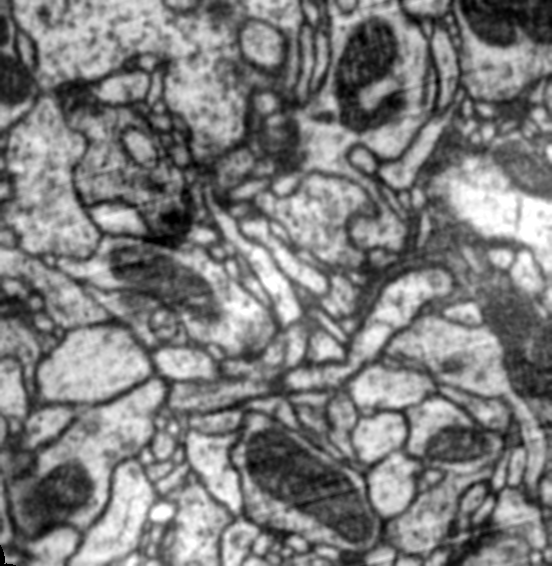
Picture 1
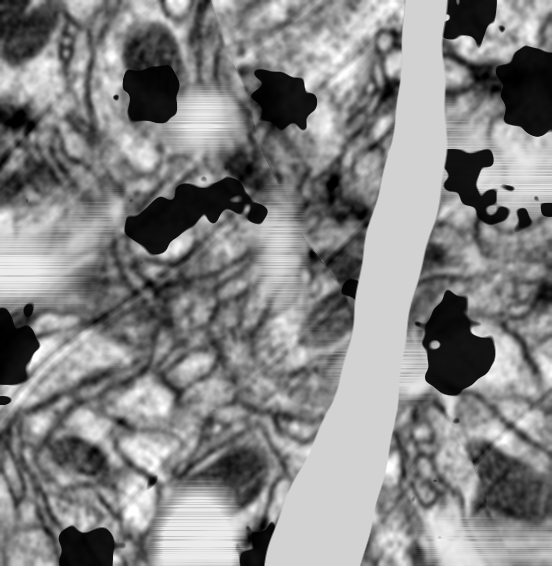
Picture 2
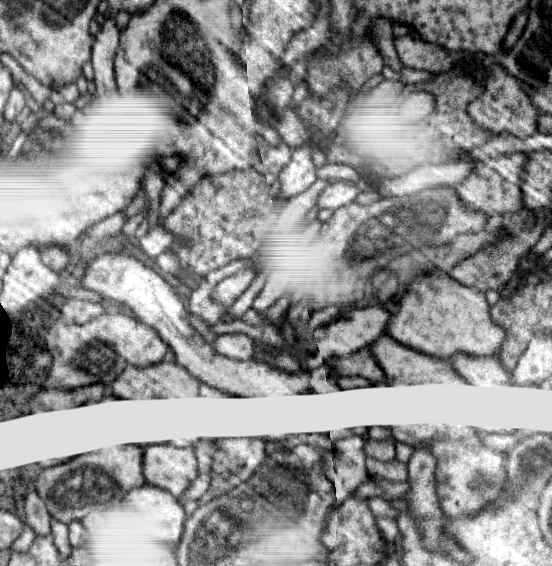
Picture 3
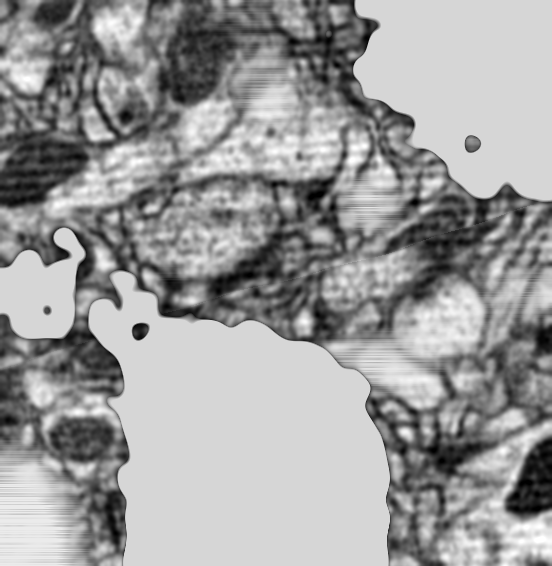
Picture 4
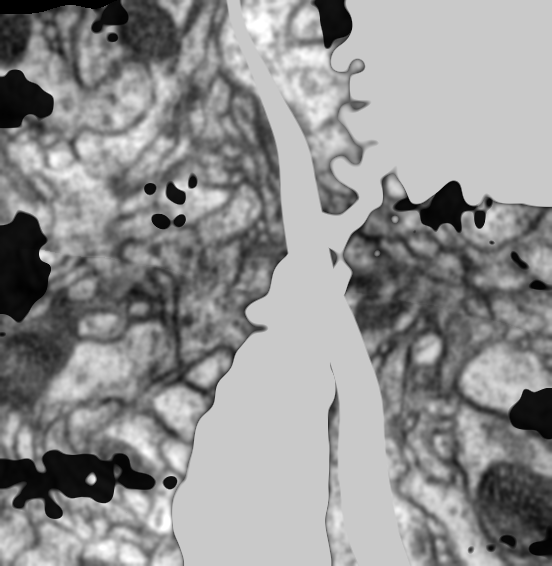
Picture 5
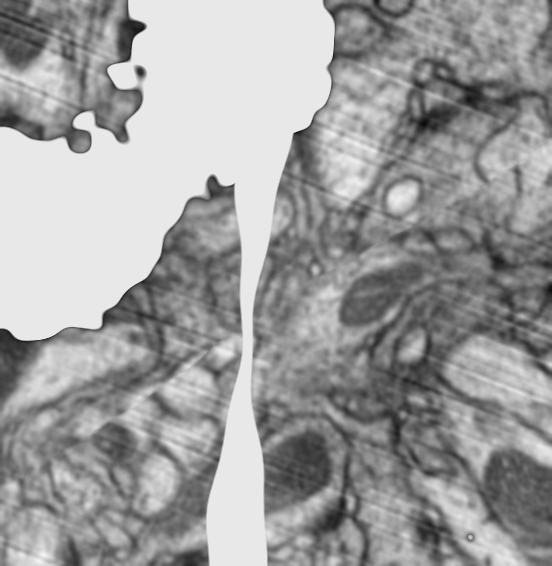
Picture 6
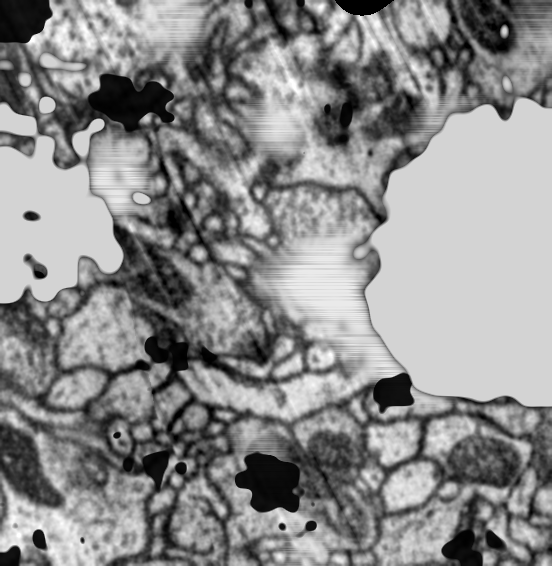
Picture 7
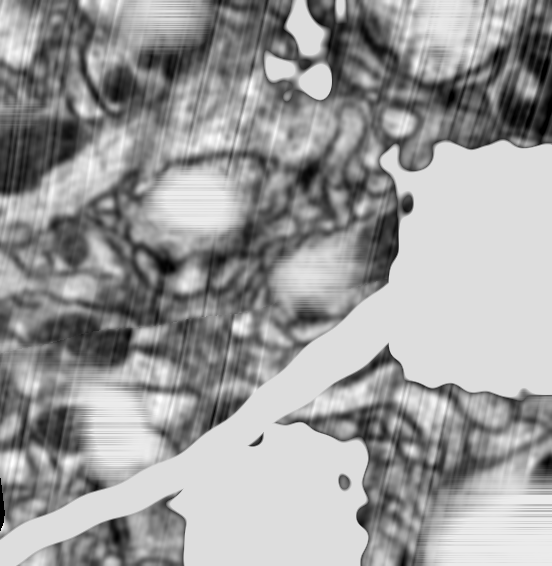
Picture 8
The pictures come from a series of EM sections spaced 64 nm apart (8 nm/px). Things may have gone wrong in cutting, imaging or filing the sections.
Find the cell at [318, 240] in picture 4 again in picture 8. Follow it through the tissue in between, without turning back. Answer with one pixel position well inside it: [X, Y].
[302, 209]

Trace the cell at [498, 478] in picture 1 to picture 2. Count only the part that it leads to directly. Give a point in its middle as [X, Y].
[17, 443]

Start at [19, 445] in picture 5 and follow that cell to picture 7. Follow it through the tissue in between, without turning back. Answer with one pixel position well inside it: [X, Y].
[519, 504]

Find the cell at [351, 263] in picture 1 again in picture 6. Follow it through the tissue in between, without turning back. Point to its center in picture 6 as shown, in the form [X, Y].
[219, 235]

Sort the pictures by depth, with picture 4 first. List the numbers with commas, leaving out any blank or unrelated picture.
4, 8, 7, 3, 1, 2, 6, 5

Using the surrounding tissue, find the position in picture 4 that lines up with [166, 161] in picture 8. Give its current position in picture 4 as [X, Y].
[175, 183]

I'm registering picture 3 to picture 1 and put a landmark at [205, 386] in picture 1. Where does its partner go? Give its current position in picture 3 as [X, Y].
[343, 352]

